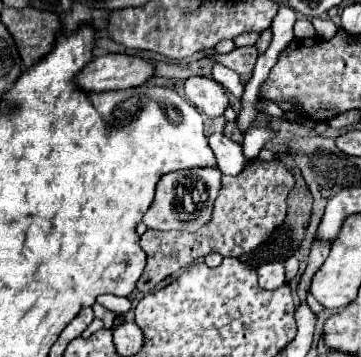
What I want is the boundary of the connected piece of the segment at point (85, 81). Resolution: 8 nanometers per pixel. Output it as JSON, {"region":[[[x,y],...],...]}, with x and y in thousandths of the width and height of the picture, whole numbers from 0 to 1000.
{"region":[[[288,151],[238,185],[211,235],[227,252],[332,252],[388,241],[427,213],[427,179],[377,151]]]}

